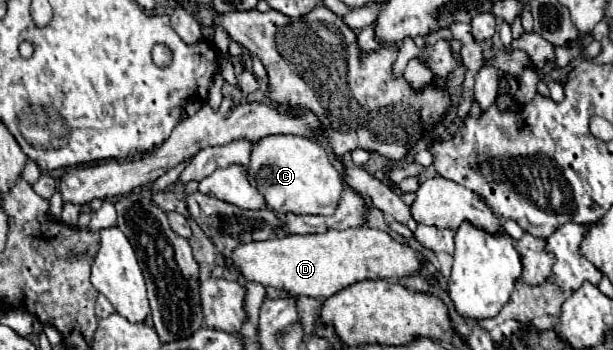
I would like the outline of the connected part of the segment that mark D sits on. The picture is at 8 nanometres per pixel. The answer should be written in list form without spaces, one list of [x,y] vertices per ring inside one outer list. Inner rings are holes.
[[[369,226],[327,230],[323,234],[287,234],[283,238],[247,242],[239,244],[227,260],[241,274],[239,280],[311,298],[333,296],[335,292],[367,278],[397,280],[405,274],[415,274],[421,266],[419,256],[409,246],[395,242],[387,232]]]

